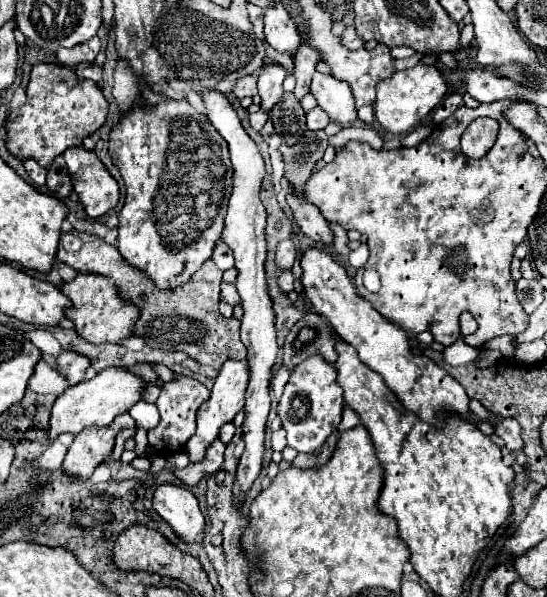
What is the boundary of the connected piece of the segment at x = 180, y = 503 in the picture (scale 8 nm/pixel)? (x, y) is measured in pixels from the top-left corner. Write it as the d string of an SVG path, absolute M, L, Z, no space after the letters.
M161 485L153 497L153 509L171 525L179 539L195 543L205 529L205 517L195 495L177 485Z

